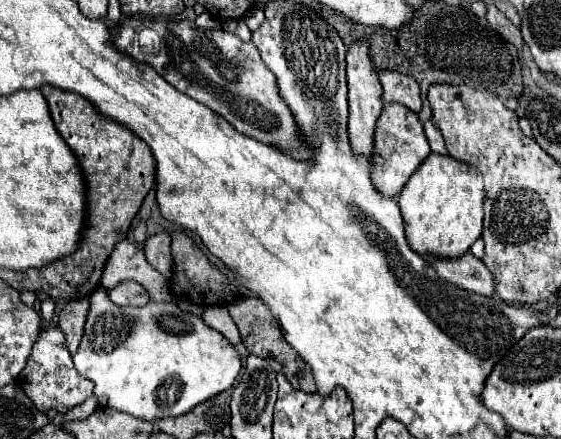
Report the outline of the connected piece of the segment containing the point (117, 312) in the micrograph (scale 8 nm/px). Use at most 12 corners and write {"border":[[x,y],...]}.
{"border":[[100,287],[74,365],[156,423],[230,389],[240,355],[178,305]]}

